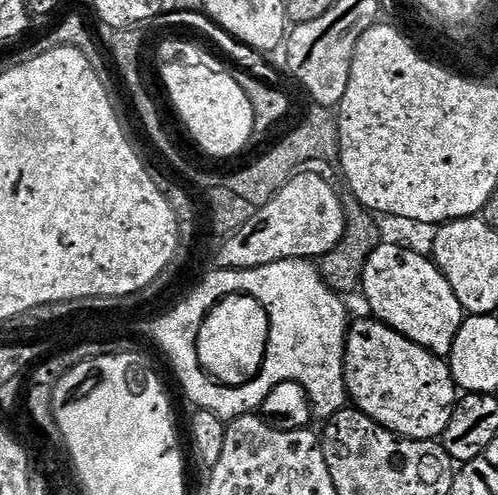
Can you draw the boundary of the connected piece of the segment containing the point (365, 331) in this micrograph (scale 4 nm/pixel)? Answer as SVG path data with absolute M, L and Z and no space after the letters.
M354 319L345 338L345 391L348 399L358 412L367 414L396 436L406 436L409 440L437 440L447 430L447 422L451 422L451 414L459 399L459 389L453 382L448 363L380 320L368 319Z

